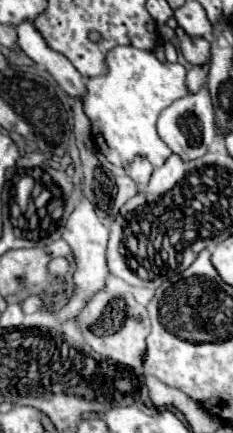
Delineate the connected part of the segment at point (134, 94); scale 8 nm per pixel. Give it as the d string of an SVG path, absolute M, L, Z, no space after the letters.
M132 45L124 47L114 47L106 55L106 67L108 71L98 77L90 77L86 81L86 95L82 97L84 103L84 113L92 123L92 139L96 149L116 167L128 167L136 155L146 157L154 167L160 167L168 155L172 155L172 149L158 137L156 131L156 119L168 103L184 97L188 93L184 79L186 79L186 69L180 63L160 63L152 51L136 49Z

